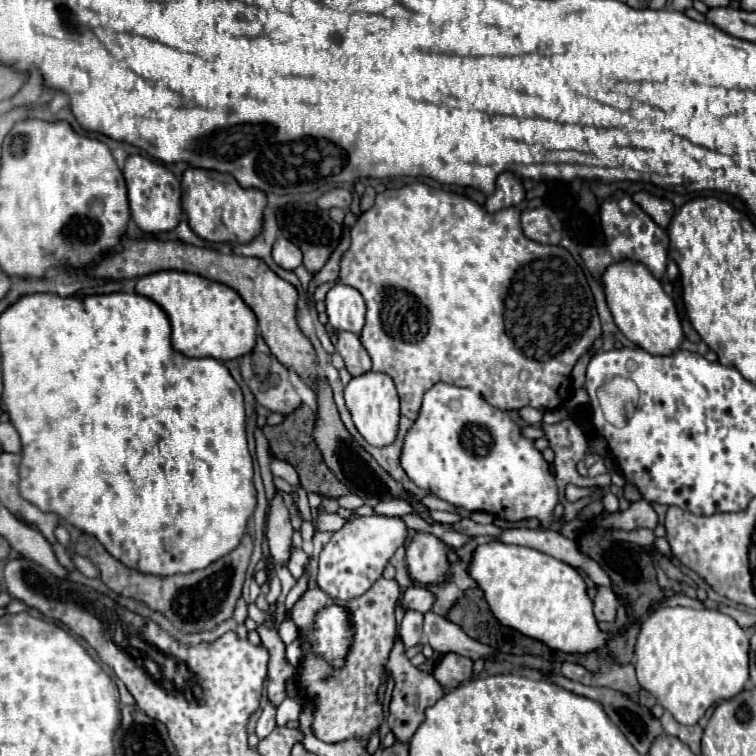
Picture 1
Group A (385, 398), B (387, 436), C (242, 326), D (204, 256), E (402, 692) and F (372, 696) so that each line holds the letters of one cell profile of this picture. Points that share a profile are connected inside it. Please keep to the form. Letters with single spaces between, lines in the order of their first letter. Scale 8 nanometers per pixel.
A B
C
D
E
F

